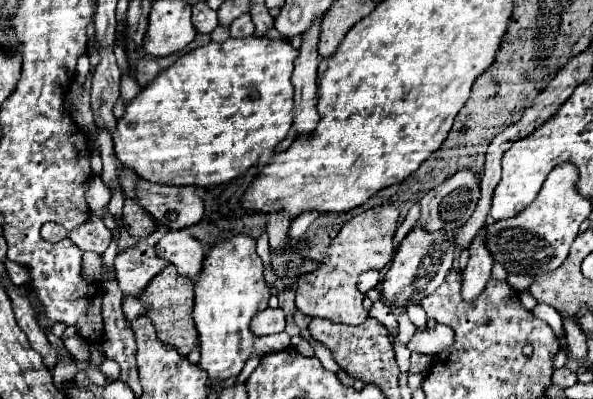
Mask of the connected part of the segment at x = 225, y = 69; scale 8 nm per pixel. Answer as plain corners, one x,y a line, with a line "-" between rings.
233,39
203,45
161,71
153,83
145,85
133,103
125,105
123,117
113,131
115,155
123,167
159,185
221,185
243,175
263,151
275,149
289,133
293,123
293,85
291,73
297,49
279,39

